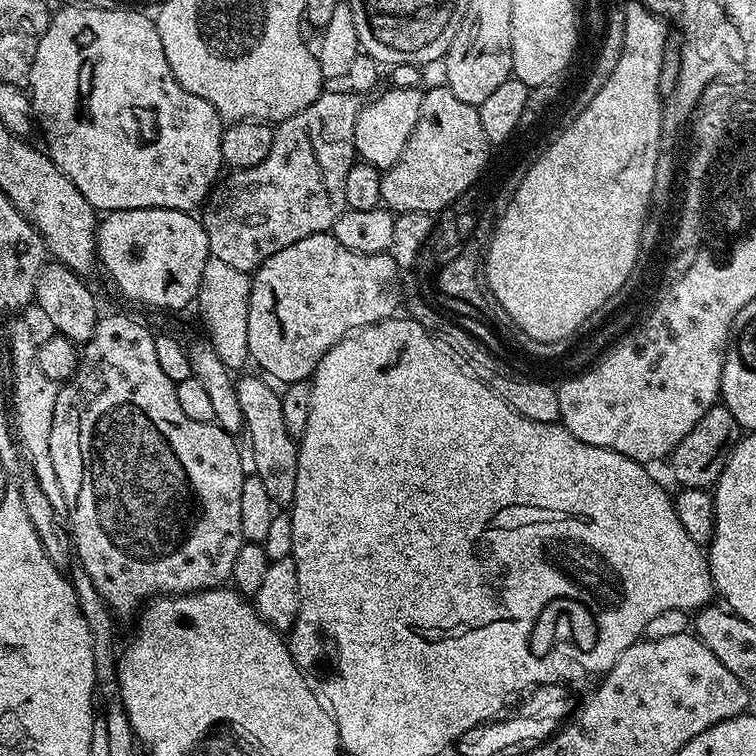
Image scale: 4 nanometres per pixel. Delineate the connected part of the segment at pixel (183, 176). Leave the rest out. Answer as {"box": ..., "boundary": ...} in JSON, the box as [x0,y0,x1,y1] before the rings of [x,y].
{"box":[26,6,224,214],"boundary":[[[114,6],[110,10],[101,8],[60,8],[51,13],[46,34],[42,34],[42,42],[38,42],[38,50],[34,54],[34,66],[30,66],[30,78],[26,85],[32,101],[32,111],[38,121],[38,128],[44,131],[46,151],[55,164],[78,186],[82,198],[90,202],[92,207],[107,214],[131,208],[173,208],[179,212],[192,212],[199,209],[207,201],[221,175],[222,169],[222,134],[224,128],[220,115],[206,102],[206,98],[198,98],[187,92],[174,78],[170,70],[170,62],[166,62],[166,50],[162,50],[162,38],[158,38],[155,19],[151,15],[143,16],[132,8]]]}

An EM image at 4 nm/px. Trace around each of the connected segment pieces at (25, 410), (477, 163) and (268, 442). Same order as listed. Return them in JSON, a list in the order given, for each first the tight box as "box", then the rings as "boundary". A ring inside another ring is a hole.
[{"box":[10,332,64,508],"boundary":[[[16,332],[12,336],[12,404],[10,424],[19,451],[28,459],[30,474],[42,488],[42,494],[50,500],[50,506],[64,508],[62,486],[58,486],[58,474],[54,474],[54,462],[50,462],[50,425],[54,422],[54,402],[58,402],[60,389],[57,381],[46,378],[42,366],[38,366],[38,340],[28,332]]]},{"box":[380,86,490,214],"boundary":[[[447,86],[427,89],[422,98],[422,110],[418,114],[418,122],[406,142],[406,150],[381,175],[380,185],[382,194],[380,199],[383,207],[393,213],[402,212],[430,212],[439,214],[456,201],[460,195],[469,191],[472,183],[484,172],[484,167],[488,164],[488,151],[490,145],[486,138],[486,130],[482,130],[482,118],[477,105],[462,102],[462,98],[454,98]]]},{"box":[234,375,300,506],"boundary":[[[259,375],[256,376],[244,376],[235,381],[234,391],[236,394],[236,401],[238,402],[238,406],[240,407],[240,412],[244,416],[244,428],[246,429],[246,433],[248,432],[248,436],[252,439],[252,460],[250,456],[250,464],[254,467],[254,475],[258,478],[262,478],[262,483],[266,486],[266,494],[270,494],[270,498],[272,499],[273,505],[281,506],[280,504],[284,504],[284,506],[291,505],[292,499],[294,498],[294,486],[298,486],[300,484],[300,475],[298,474],[298,441],[290,434],[290,430],[286,430],[286,421],[282,418],[282,402],[280,401],[280,392],[277,389],[272,389],[273,385],[269,383],[267,379],[261,378]]]}]

